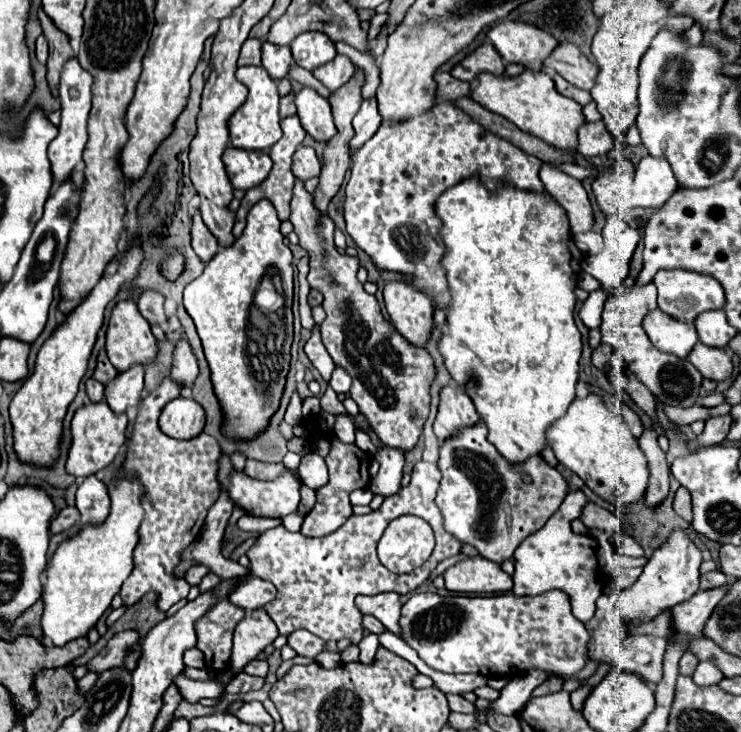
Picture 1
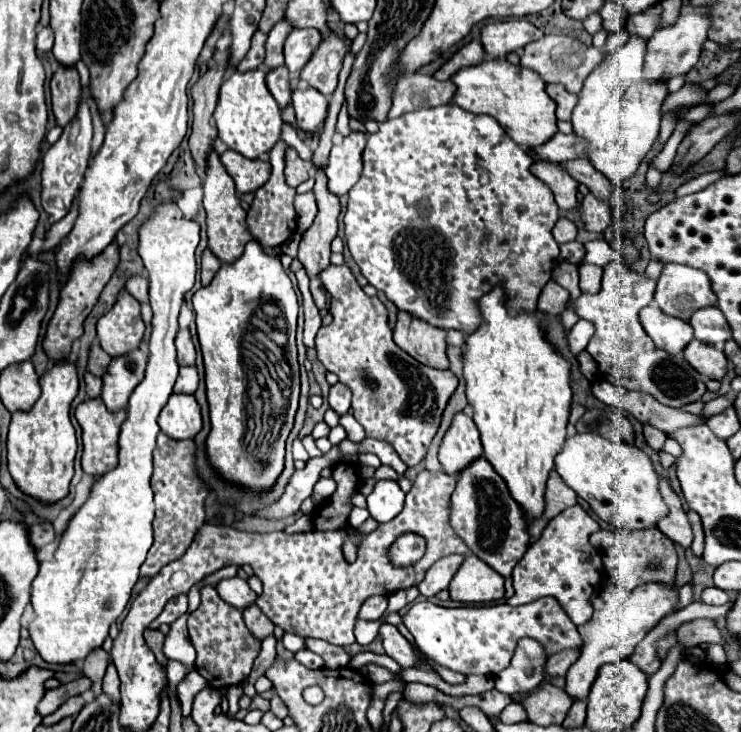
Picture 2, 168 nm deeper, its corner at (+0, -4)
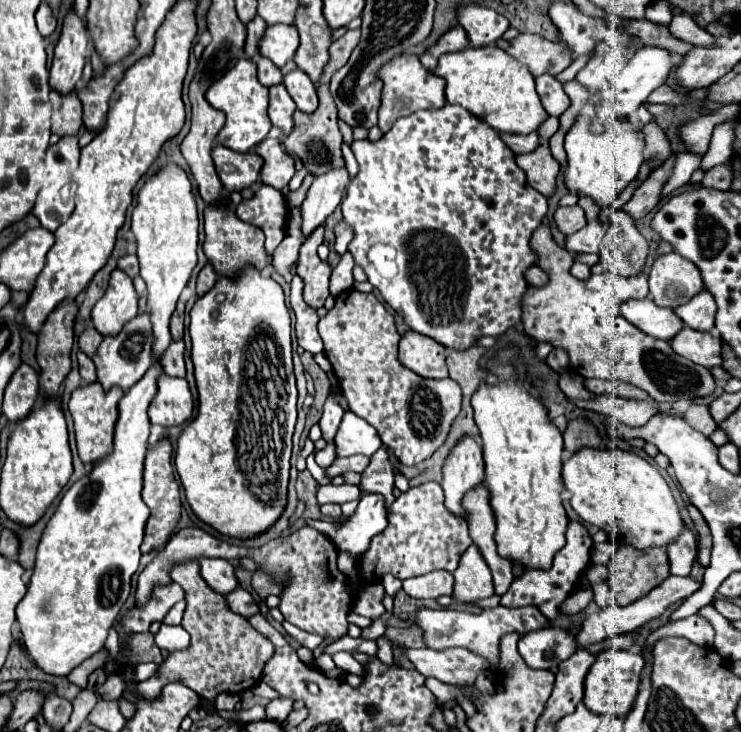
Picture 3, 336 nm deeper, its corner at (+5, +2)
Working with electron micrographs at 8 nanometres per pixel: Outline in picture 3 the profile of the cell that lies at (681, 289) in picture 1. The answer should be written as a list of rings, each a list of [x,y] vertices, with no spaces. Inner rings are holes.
[[[670,252],[654,260],[650,296],[662,308],[678,308],[704,290],[700,270],[686,258]]]

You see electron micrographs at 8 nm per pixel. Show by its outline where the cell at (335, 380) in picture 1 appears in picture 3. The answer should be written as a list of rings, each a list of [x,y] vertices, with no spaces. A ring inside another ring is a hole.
[[[330,392],[328,398],[326,398],[326,404],[324,404],[324,412],[322,412],[322,418],[320,418],[320,428],[322,428],[322,436],[326,442],[332,442],[334,440],[334,434],[340,426],[340,420],[344,416],[344,408],[340,406],[338,402],[338,392]]]

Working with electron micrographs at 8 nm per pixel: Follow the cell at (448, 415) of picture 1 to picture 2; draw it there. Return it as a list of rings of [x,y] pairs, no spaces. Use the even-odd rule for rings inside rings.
[[[459,412],[443,438],[443,444],[439,448],[439,462],[449,476],[457,478],[465,466],[473,464],[473,460],[481,456],[483,446],[475,422],[465,412]]]

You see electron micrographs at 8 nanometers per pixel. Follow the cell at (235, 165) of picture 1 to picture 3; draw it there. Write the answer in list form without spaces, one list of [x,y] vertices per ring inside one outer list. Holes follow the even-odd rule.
[[[218,144],[212,148],[212,158],[216,164],[218,178],[222,180],[226,192],[240,192],[252,186],[262,170],[262,158],[254,152],[240,154]]]

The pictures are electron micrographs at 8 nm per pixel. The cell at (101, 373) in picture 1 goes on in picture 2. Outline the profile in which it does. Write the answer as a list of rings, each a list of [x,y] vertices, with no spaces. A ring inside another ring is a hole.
[[[93,342],[91,350],[89,350],[89,364],[87,364],[87,368],[89,368],[95,376],[101,376],[101,374],[107,370],[109,362],[111,362],[111,356],[109,356],[97,342]]]

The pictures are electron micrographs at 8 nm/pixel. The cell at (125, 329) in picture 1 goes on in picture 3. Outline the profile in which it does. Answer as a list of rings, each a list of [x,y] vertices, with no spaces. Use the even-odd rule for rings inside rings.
[[[114,270],[110,276],[110,286],[96,302],[92,310],[94,328],[102,336],[116,336],[132,318],[138,314],[138,296],[134,292],[132,280],[122,272]]]

